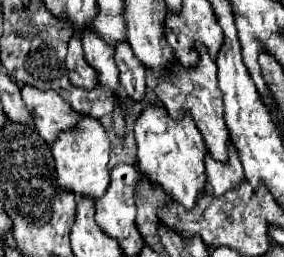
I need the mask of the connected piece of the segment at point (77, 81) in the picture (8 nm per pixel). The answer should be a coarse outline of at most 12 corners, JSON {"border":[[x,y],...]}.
{"border":[[69,40],[65,64],[71,84],[93,88],[97,72],[83,56],[81,40]]}

